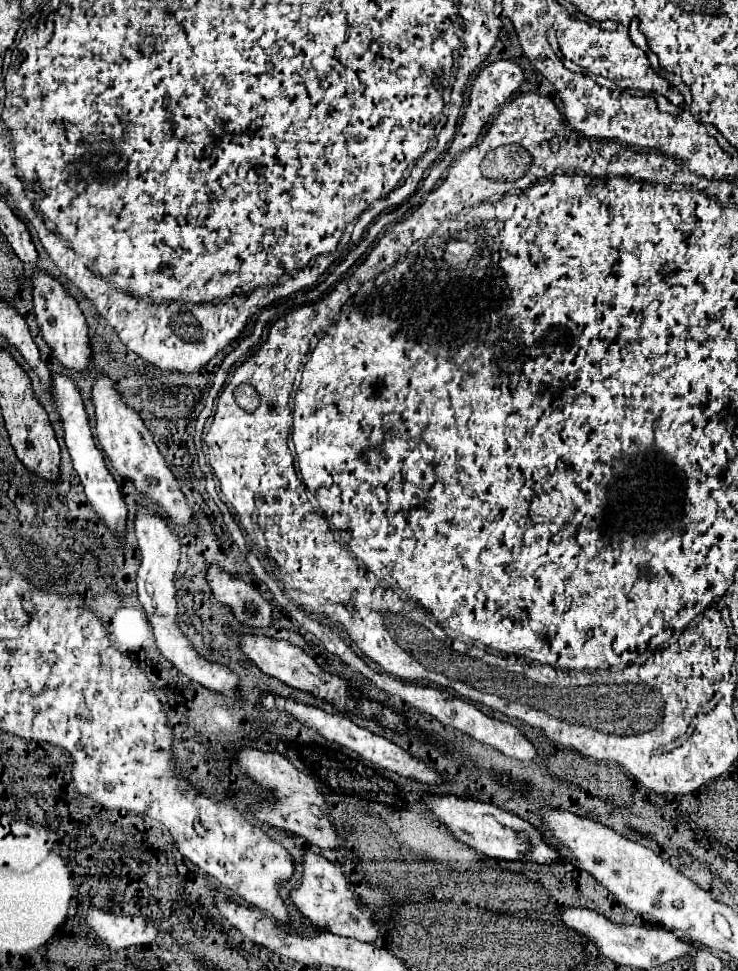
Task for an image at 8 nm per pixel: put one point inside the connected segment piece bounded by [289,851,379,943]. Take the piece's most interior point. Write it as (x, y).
(323, 895)

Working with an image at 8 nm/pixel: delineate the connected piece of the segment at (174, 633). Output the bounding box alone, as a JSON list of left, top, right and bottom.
[135,507,239,697]

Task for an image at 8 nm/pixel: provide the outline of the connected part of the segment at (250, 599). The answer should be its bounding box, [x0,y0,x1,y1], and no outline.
[207,565,271,627]

